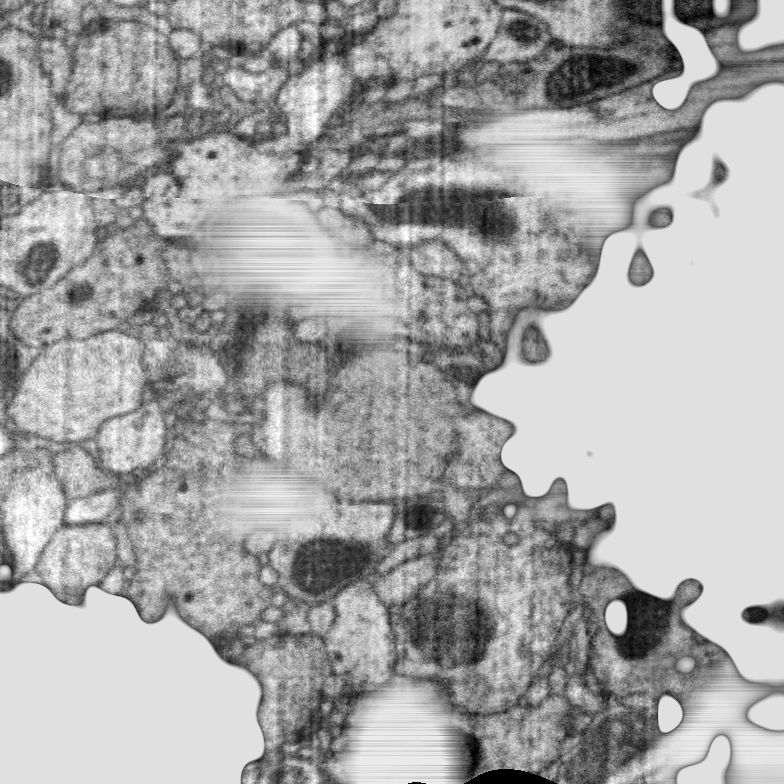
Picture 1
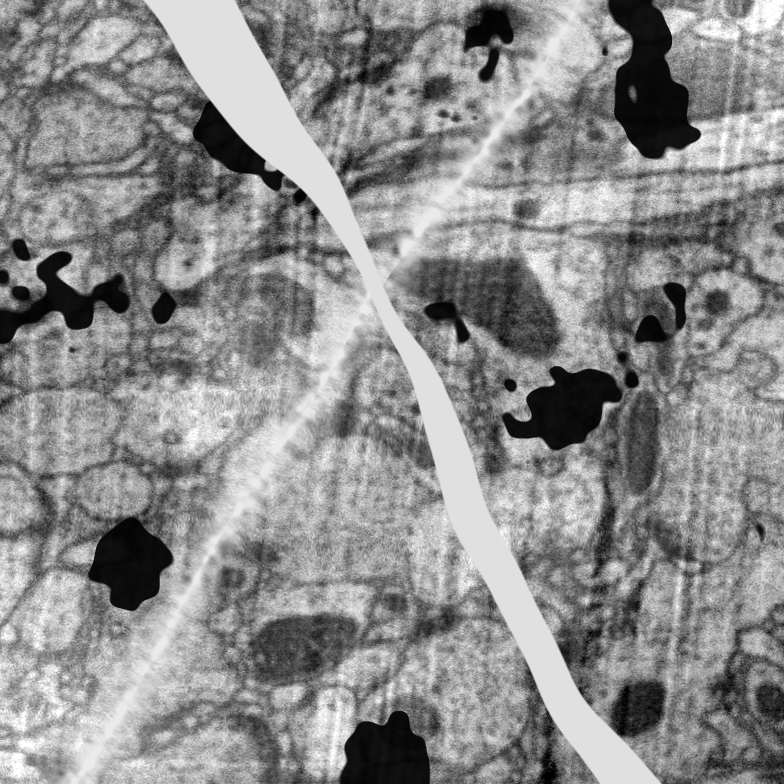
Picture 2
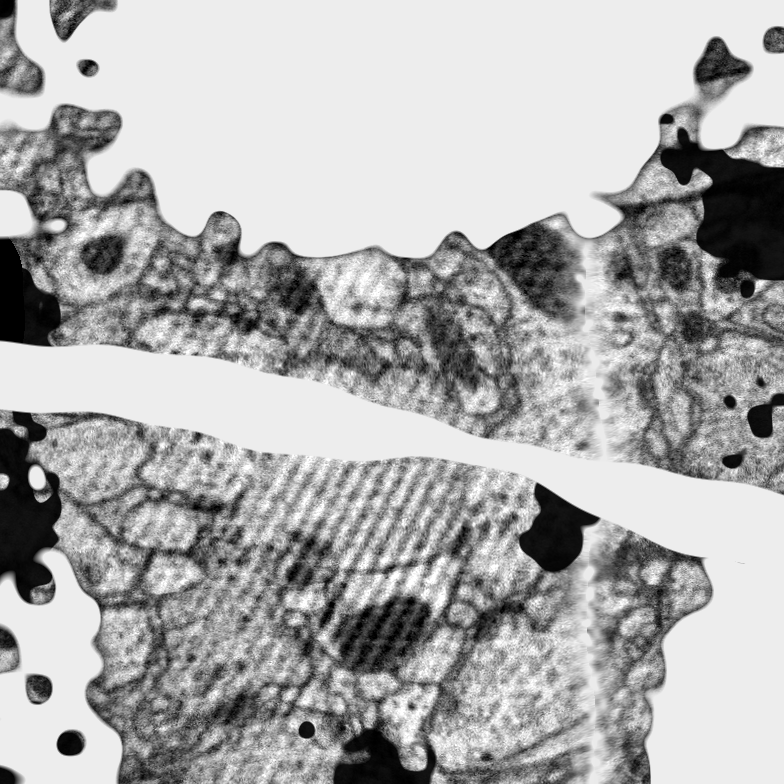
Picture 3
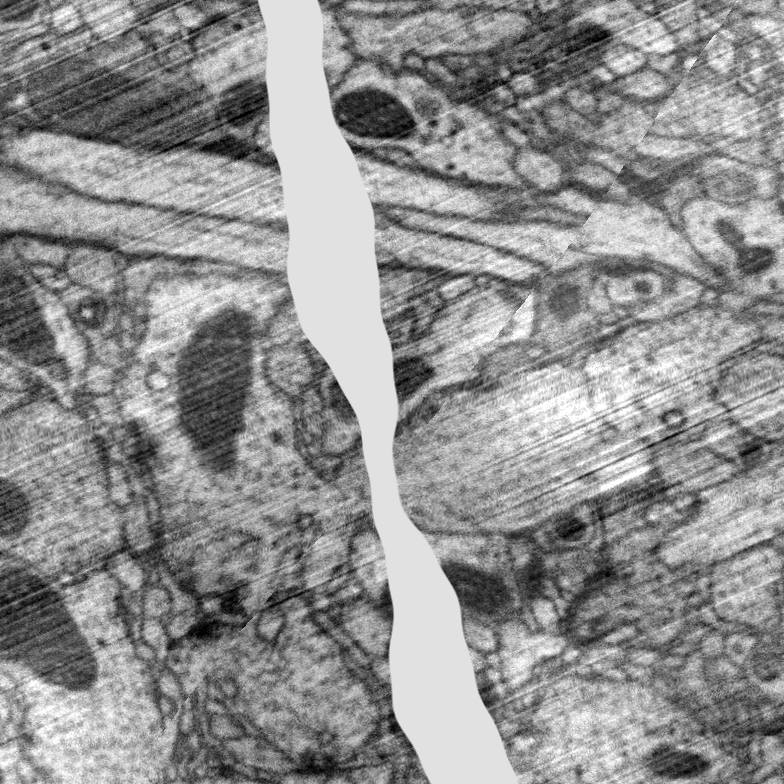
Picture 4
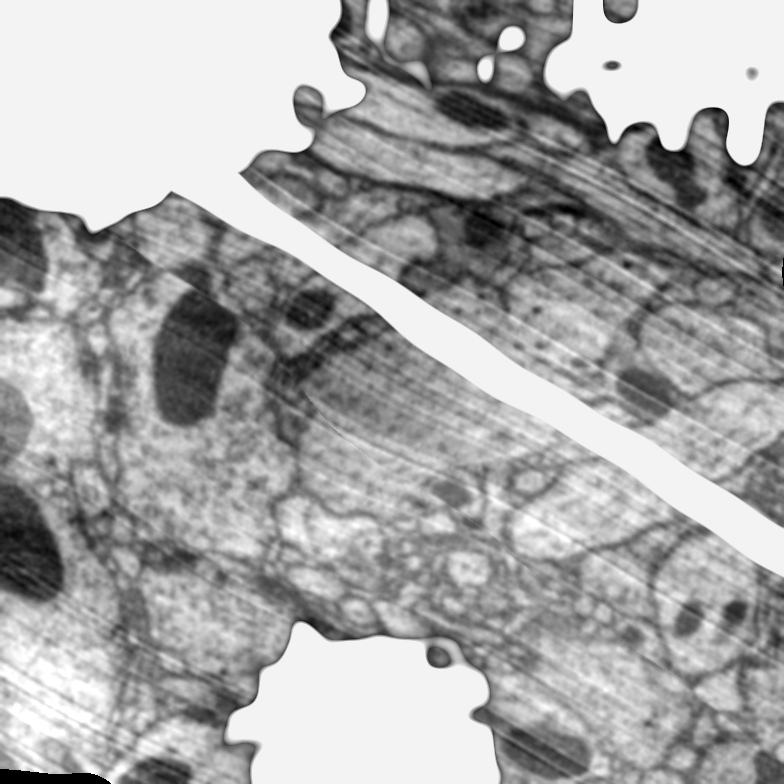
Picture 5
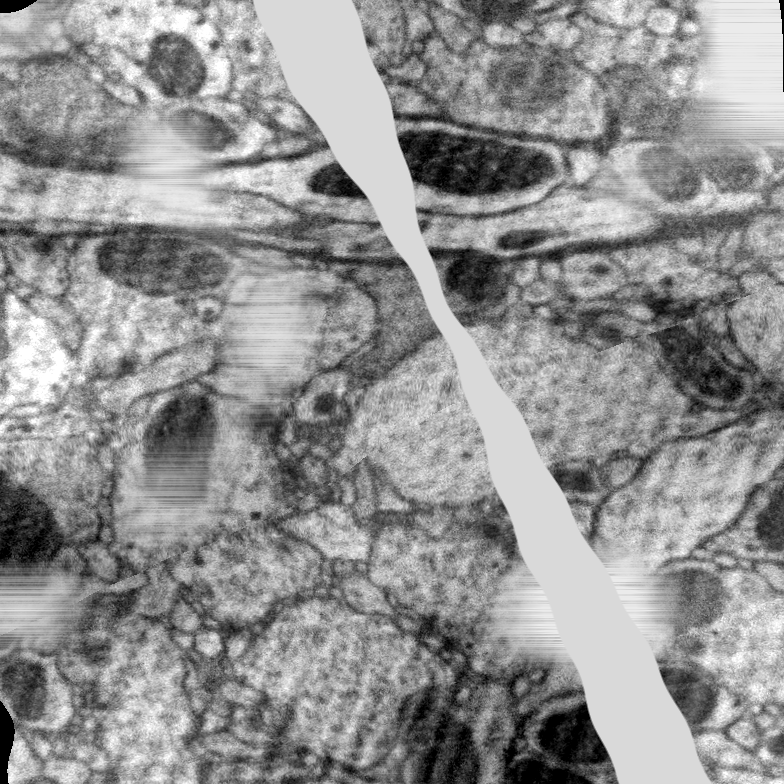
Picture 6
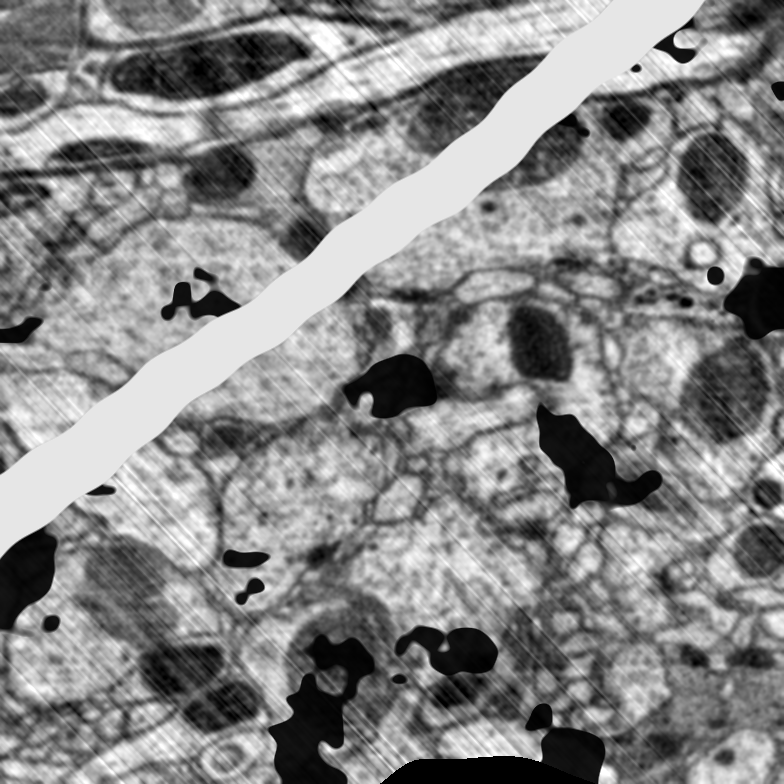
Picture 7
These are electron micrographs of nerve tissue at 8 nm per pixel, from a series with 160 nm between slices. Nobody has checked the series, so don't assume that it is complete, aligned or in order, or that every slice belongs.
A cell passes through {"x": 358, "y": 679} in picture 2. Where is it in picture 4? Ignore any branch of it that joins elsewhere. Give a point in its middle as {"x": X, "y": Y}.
{"x": 359, "y": 616}

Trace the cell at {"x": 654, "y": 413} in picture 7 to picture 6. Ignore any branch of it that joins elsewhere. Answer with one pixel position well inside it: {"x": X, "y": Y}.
{"x": 101, "y": 563}

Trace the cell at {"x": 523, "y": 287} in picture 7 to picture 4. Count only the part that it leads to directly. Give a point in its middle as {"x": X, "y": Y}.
{"x": 290, "y": 367}

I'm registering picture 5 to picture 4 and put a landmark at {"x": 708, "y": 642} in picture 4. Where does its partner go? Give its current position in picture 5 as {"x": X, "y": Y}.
{"x": 606, "y": 644}

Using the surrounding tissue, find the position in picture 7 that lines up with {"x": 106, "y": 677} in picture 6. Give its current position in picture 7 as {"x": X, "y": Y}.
{"x": 667, "y": 562}

